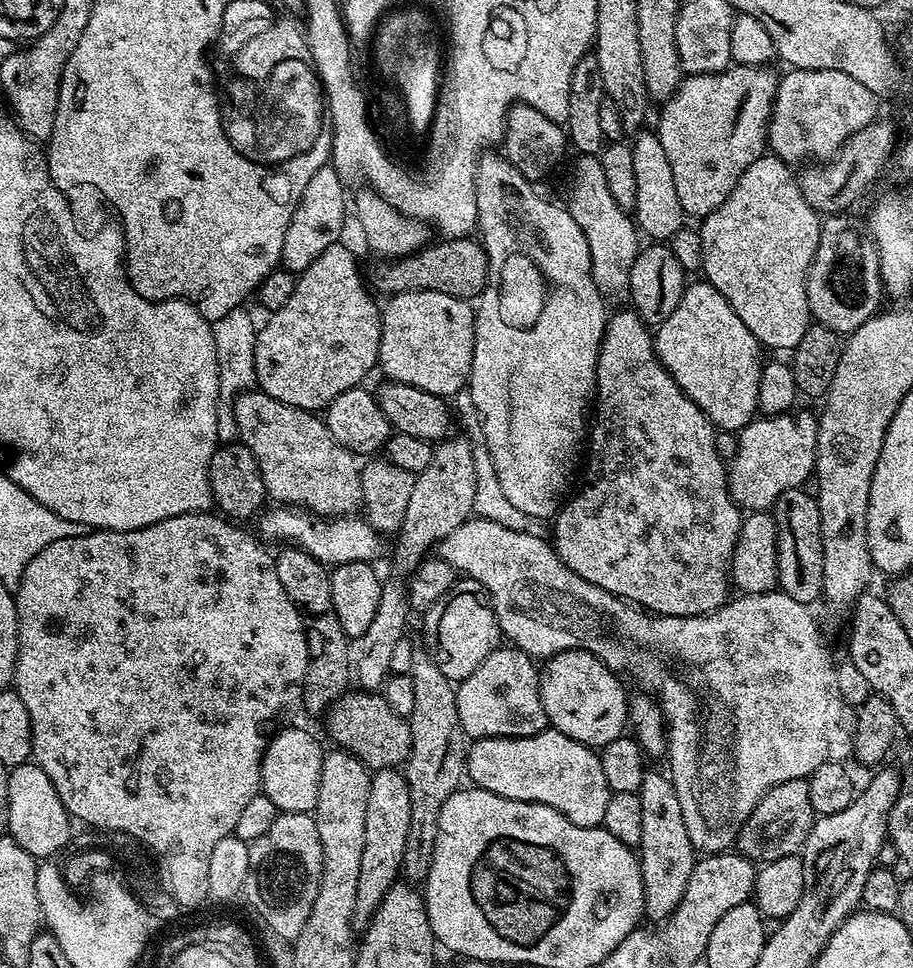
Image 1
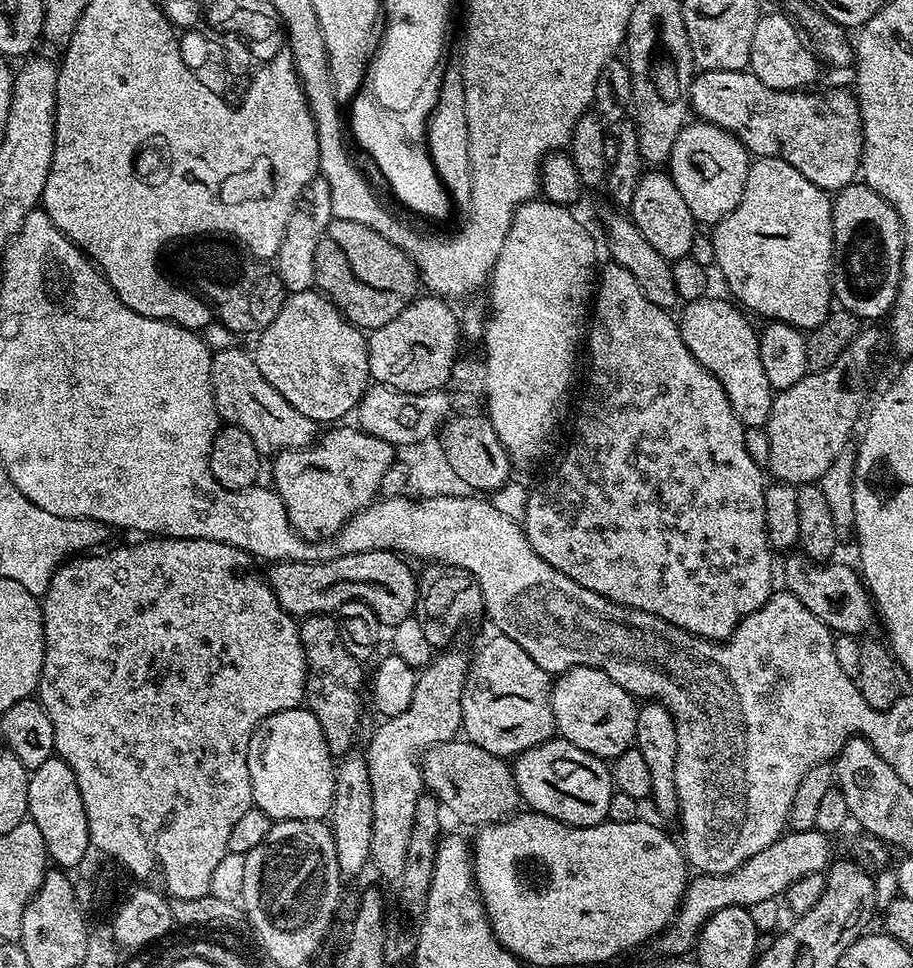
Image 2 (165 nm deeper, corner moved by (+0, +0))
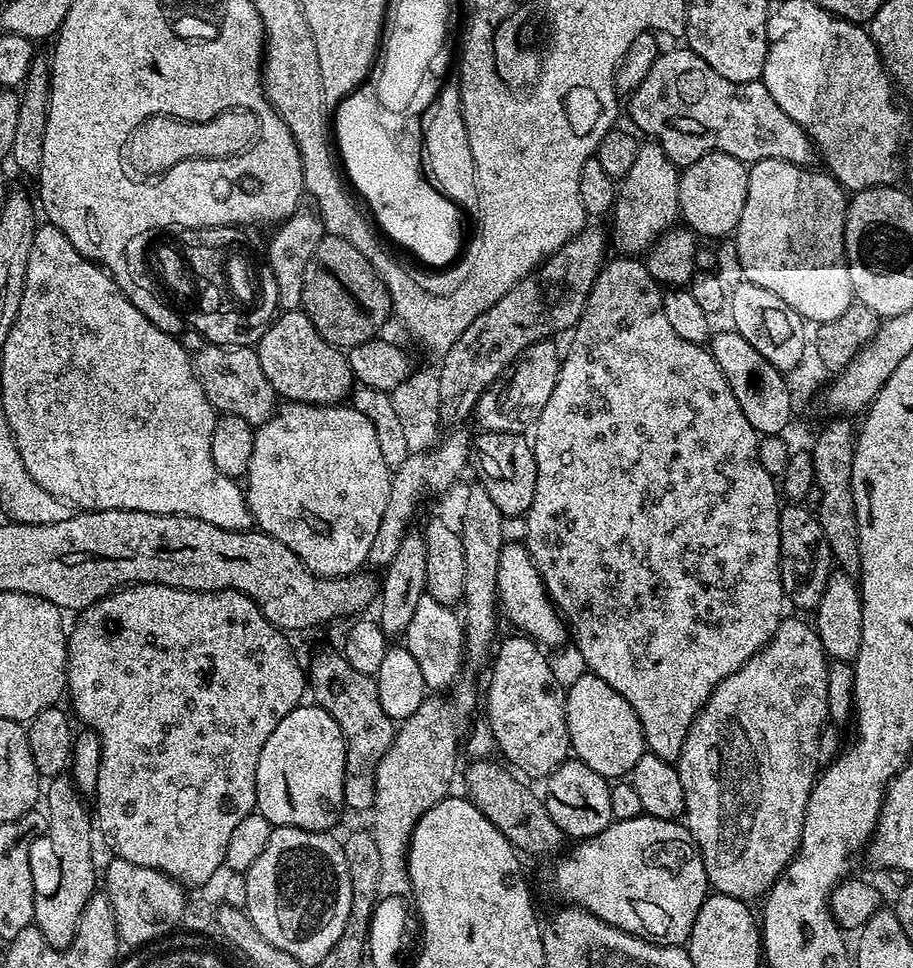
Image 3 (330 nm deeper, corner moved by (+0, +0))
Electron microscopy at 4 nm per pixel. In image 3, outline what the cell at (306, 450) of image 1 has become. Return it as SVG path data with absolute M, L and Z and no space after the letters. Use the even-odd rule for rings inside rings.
M207 343L205 348L194 356L196 377L208 401L220 414L234 414L246 418L253 426L265 424L278 407L278 397L274 386L262 374L262 362L258 362L255 347L218 346Z

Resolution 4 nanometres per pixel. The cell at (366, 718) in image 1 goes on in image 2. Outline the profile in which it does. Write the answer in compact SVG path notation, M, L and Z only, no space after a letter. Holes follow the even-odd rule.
M467 738L430 746L422 757L424 787L464 824L496 824L513 815L521 805L511 765L501 756L482 750Z

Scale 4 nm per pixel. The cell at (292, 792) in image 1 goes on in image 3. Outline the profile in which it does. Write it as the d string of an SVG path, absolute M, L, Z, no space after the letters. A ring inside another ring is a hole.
M305 703L301 707L290 710L290 714L286 714L286 718L282 718L282 722L278 722L278 726L274 726L274 734L270 734L270 738L266 738L266 746L262 746L262 755L258 757L258 774L256 775L256 811L263 814L273 826L278 828L301 828L311 832L328 832L339 822L340 812L345 811L344 795L342 794L345 775L346 742L338 722L334 722L334 718L330 718L330 714L326 714L326 710L317 708L315 703Z

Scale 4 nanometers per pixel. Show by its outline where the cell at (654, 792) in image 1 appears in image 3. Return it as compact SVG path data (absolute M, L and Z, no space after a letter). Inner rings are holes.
M621 255L621 260L609 259L601 268L590 294L586 298L586 306L582 310L580 320L575 328L571 329L570 337L572 341L562 352L560 361L560 373L558 382L554 386L554 394L550 394L550 402L542 410L542 414L537 418L534 425L536 437L531 437L532 453L536 463L536 481L534 482L534 502L530 502L530 510L526 513L528 522L528 539L526 547L532 556L534 566L544 583L544 589L548 592L548 597L564 618L568 626L571 643L576 643L576 648L580 651L580 656L584 659L584 668L592 672L598 678L605 680L630 706L634 706L634 714L638 714L638 722L642 726L644 735L644 747L647 751L653 752L658 758L675 762L682 754L682 742L686 742L686 734L694 722L694 718L704 709L704 703L710 698L710 694L726 678L730 678L741 668L746 661L754 658L756 652L761 652L768 647L772 641L772 635L778 630L781 620L785 619L786 597L782 590L780 581L780 510L782 507L782 496L778 491L777 481L762 468L758 458L758 450L761 437L746 422L746 414L742 414L742 406L738 406L738 398L734 398L734 390L730 390L730 382L722 374L718 362L714 362L711 351L704 344L686 342L686 338L681 338L670 326L670 318L666 318L664 313L664 297L661 285L657 284L654 277L650 274L647 263L643 259L633 258L631 255Z

